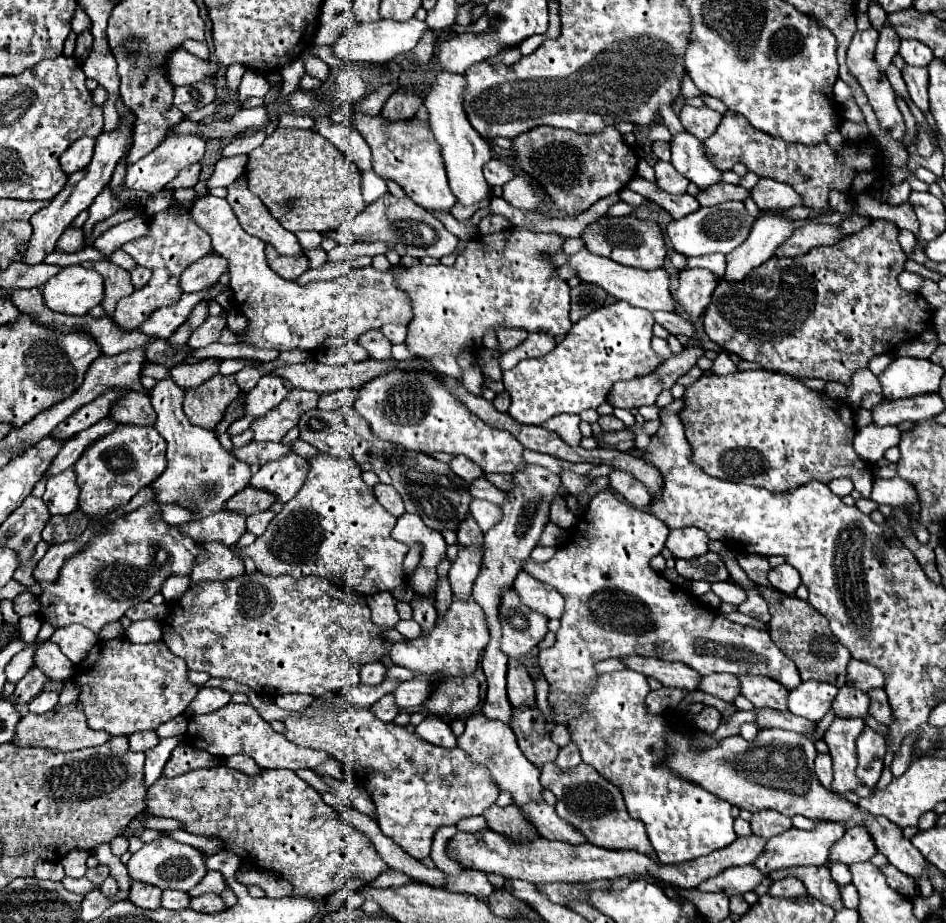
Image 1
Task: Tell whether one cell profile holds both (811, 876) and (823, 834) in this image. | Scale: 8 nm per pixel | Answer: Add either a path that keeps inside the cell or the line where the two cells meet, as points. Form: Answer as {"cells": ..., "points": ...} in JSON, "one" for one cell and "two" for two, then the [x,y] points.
{"cells":"two","points":[[769,877],[771,875],[771,872],[777,871],[778,869],[789,869],[792,867],[799,866],[824,866]]}

